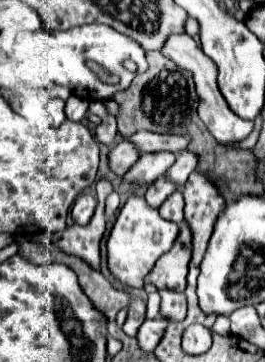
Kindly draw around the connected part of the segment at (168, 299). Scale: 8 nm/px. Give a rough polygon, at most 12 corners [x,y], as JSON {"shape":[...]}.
{"shape":[[160,291],[160,317],[184,321],[184,293]]}

